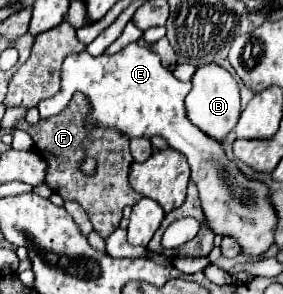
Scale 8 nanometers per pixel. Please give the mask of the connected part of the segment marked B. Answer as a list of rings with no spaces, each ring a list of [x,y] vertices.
[[[206,64],[200,66],[192,78],[192,90],[186,96],[186,114],[188,120],[202,130],[206,136],[224,142],[224,138],[230,134],[230,130],[236,126],[240,118],[240,94],[238,94],[238,84],[234,82],[232,74],[224,70],[218,64]]]

